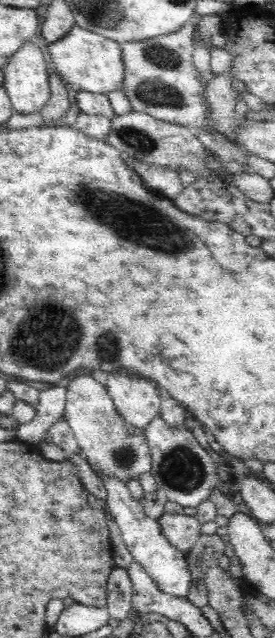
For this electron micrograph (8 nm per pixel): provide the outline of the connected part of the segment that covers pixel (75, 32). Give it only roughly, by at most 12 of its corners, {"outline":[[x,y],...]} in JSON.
{"outline":[[75,25],[49,45],[51,65],[78,91],[123,89],[117,41]]}

